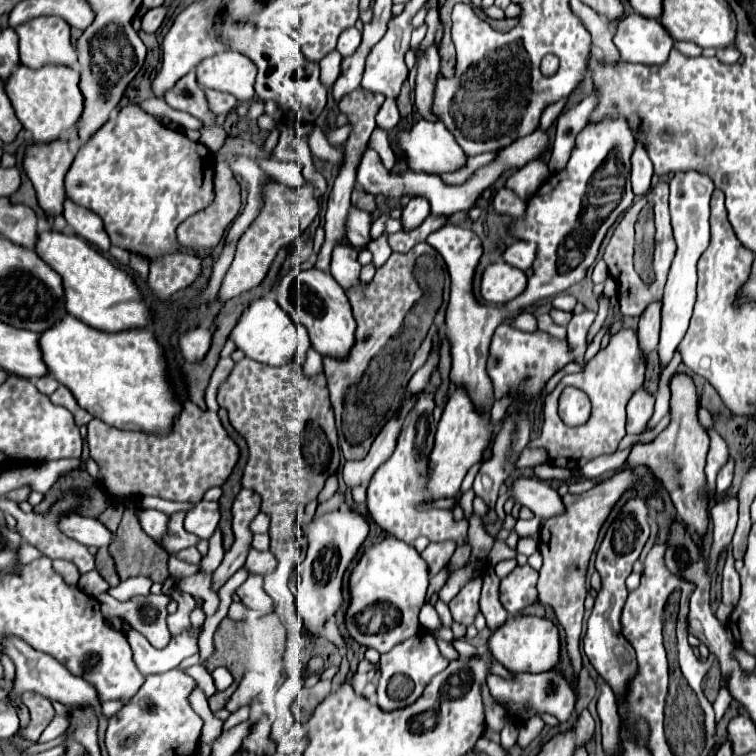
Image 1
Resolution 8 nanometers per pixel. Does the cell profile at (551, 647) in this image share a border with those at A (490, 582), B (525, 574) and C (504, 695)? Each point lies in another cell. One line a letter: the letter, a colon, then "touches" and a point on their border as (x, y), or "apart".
A: touches (500, 626)
B: touches (517, 616)
C: touches (535, 673)

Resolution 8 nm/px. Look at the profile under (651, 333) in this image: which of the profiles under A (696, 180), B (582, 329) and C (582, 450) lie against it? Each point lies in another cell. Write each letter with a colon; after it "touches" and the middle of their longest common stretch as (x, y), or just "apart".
A: touches (660, 325)
B: apart
C: touches (639, 347)

